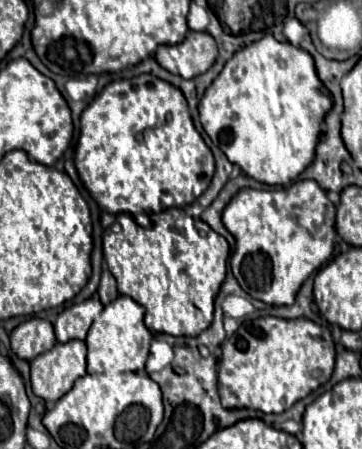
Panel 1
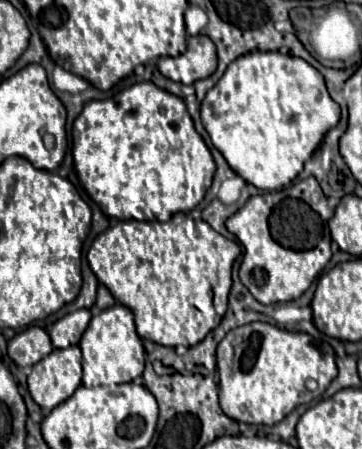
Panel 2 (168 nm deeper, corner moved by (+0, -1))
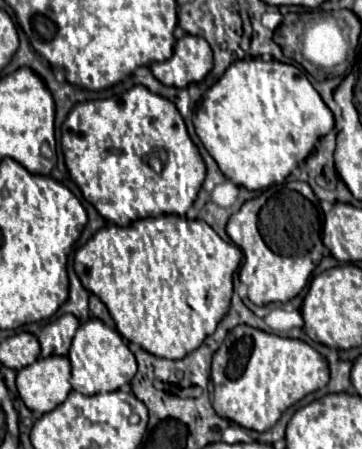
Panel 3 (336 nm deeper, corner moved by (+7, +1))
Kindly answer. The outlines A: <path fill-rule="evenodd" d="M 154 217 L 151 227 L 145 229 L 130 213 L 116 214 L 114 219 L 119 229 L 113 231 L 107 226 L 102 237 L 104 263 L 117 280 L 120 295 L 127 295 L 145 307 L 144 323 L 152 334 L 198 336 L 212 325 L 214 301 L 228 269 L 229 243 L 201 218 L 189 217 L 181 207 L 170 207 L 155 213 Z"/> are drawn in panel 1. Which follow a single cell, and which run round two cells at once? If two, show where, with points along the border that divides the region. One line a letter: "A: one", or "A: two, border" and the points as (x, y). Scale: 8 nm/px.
A: one

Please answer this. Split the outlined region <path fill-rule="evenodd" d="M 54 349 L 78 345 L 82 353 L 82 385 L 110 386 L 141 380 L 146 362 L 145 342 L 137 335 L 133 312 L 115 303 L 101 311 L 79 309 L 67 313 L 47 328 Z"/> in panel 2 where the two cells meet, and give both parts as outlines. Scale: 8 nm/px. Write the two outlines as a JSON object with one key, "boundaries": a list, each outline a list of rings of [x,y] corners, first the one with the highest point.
{"boundaries":[[[[115,303],[105,310],[93,312],[83,337],[79,342],[82,353],[82,385],[110,386],[141,380],[146,362],[147,348],[137,335],[133,312]]],[[[87,309],[75,310],[49,326],[47,331],[54,349],[65,349],[69,346],[79,345],[92,315],[93,311]]]]}

